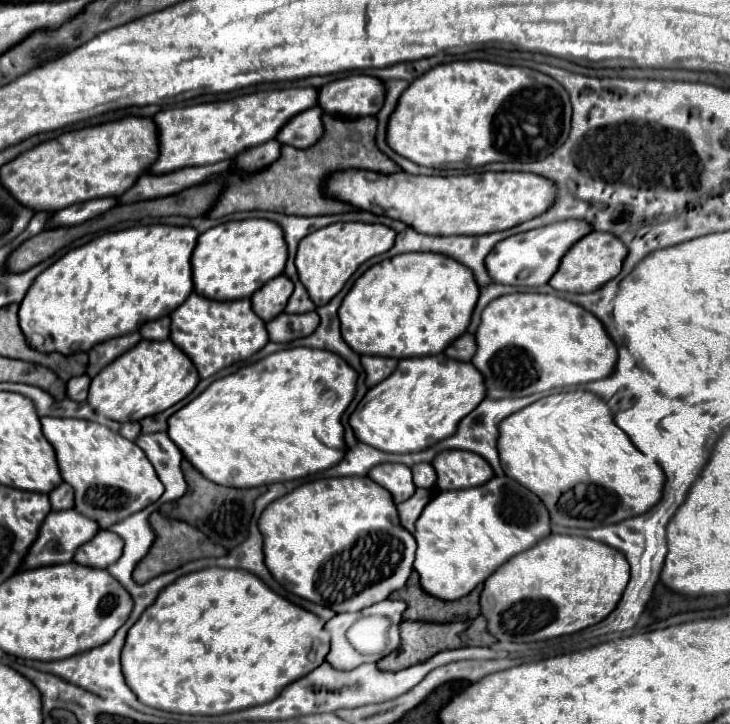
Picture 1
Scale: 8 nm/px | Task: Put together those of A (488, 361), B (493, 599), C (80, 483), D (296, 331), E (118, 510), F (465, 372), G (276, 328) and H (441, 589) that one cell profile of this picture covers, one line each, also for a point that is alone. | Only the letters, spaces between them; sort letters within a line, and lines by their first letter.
A
B
C E
D G
F
H

